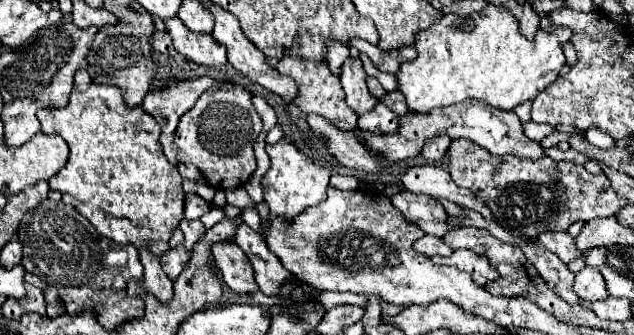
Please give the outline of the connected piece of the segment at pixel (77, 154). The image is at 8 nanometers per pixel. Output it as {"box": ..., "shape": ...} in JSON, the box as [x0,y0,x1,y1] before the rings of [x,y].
{"box":[37,83,185,303],"shape":[[[91,83],[85,91],[79,91],[79,89],[73,87],[73,91],[71,91],[71,95],[69,95],[69,103],[67,103],[65,107],[39,111],[37,117],[39,117],[39,121],[41,121],[41,131],[49,131],[49,133],[61,135],[61,137],[67,141],[69,149],[71,149],[71,155],[69,155],[67,165],[65,165],[53,179],[49,179],[49,187],[61,191],[61,193],[63,193],[63,201],[69,203],[69,205],[73,205],[73,207],[77,207],[77,211],[79,211],[103,237],[109,237],[109,239],[113,239],[115,243],[123,243],[123,245],[125,245],[125,243],[133,243],[133,245],[139,249],[139,259],[141,259],[141,263],[143,263],[143,267],[145,267],[145,273],[143,273],[143,279],[141,279],[141,281],[137,281],[137,279],[129,279],[129,281],[127,281],[127,295],[137,295],[137,297],[155,295],[155,299],[157,299],[159,303],[169,303],[169,299],[173,299],[173,281],[161,271],[159,257],[155,257],[155,255],[151,255],[151,253],[147,251],[147,241],[169,241],[169,239],[171,239],[173,229],[175,229],[175,227],[179,225],[179,221],[183,219],[183,197],[185,197],[185,193],[183,193],[183,189],[181,189],[181,175],[179,175],[177,167],[171,165],[171,163],[165,159],[163,151],[161,151],[161,145],[159,145],[159,133],[161,133],[161,129],[159,129],[159,125],[155,123],[155,119],[149,117],[149,115],[147,115],[143,109],[139,109],[139,107],[129,107],[129,105],[125,105],[121,87],[97,85],[97,83]]]}

